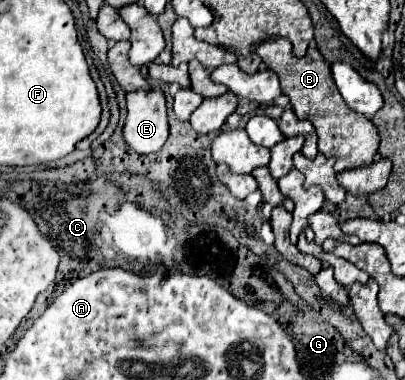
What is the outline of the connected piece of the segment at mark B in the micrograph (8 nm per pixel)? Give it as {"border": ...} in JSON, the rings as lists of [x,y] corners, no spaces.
{"border":[[[274,38],[262,42],[256,52],[262,56],[262,62],[278,74],[282,82],[282,92],[290,98],[292,110],[298,114],[298,118],[308,118],[314,124],[318,132],[318,150],[326,156],[336,158],[336,172],[360,164],[370,164],[374,160],[374,154],[378,152],[380,144],[378,130],[366,116],[346,106],[334,84],[330,64],[324,60],[318,48],[308,48],[304,58],[296,58],[292,54],[292,44],[288,42],[288,38]]]}

